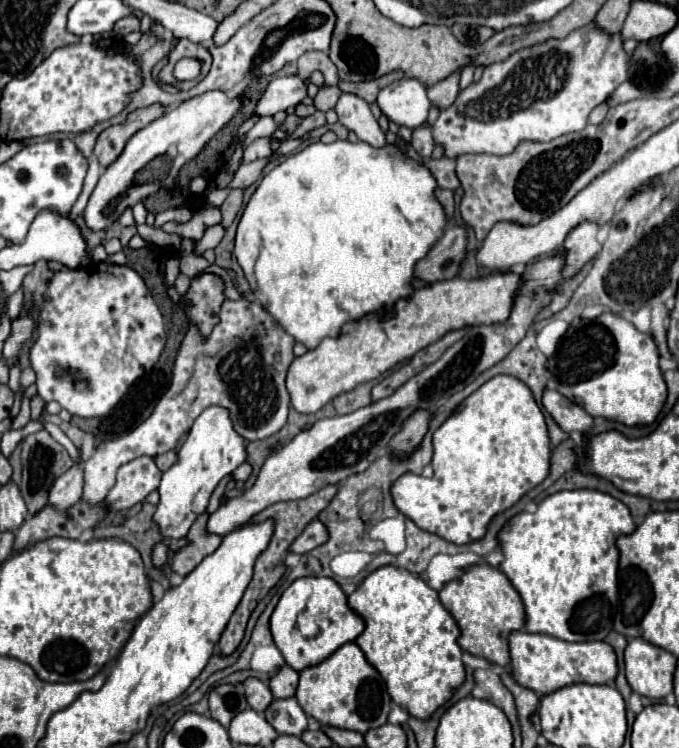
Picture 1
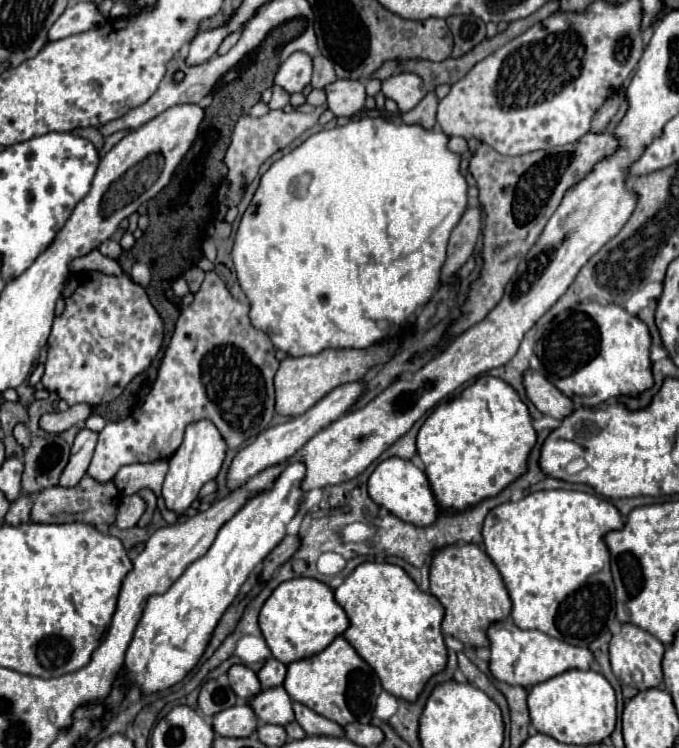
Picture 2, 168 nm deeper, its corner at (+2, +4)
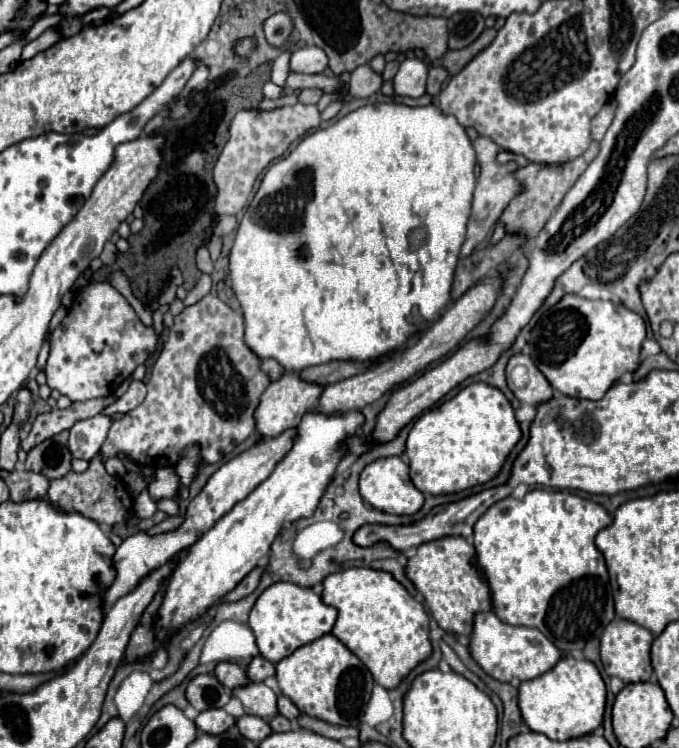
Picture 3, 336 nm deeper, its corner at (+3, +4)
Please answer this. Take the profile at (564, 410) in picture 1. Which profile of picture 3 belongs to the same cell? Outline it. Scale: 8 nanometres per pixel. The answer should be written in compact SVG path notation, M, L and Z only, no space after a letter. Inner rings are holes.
M515 354L511 360L509 360L509 364L507 364L507 376L509 376L509 388L513 390L513 394L521 400L521 402L525 402L525 404L531 404L531 406L539 406L539 404L543 404L543 402L547 402L547 400L551 400L553 398L553 388L551 388L551 384L545 380L545 376L541 376L541 372L539 372L539 368L533 364L533 360L529 358L529 356L525 356L525 354ZM515 366L525 366L527 368L527 376L529 376L529 380L527 380L527 384L523 386L523 388L517 388L515 384L513 384L513 380L511 380L511 372L513 372L513 368Z

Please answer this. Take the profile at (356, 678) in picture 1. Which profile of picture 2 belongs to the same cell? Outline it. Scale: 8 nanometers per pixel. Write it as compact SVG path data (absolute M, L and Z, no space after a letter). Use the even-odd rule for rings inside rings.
M336 636L322 652L304 660L290 662L286 668L288 672L284 688L294 702L308 706L316 714L334 720L340 726L350 722L368 724L372 720L376 700L382 692L380 680L342 636Z

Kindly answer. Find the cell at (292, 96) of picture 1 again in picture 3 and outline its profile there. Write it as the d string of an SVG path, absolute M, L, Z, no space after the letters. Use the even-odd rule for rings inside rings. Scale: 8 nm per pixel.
M303 46L297 48L291 54L289 62L289 72L299 72L299 74L319 74L327 66L327 56L321 52L317 46Z

